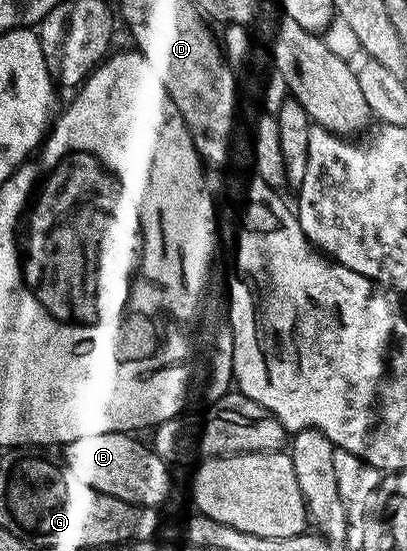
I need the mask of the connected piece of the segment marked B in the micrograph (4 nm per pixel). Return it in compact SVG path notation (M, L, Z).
M129 433L84 435L84 439L72 439L72 443L61 446L61 460L72 471L72 475L92 487L92 491L158 509L169 499L174 489L174 481L170 478L172 469L164 459L160 459L160 455L154 453L147 442L145 445L136 438Z

